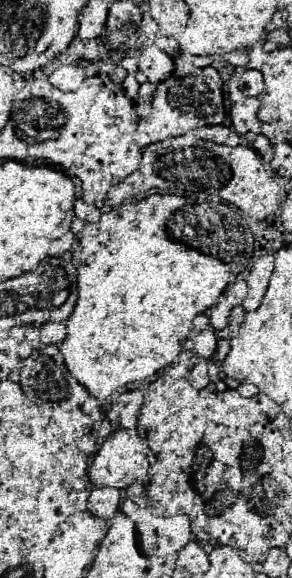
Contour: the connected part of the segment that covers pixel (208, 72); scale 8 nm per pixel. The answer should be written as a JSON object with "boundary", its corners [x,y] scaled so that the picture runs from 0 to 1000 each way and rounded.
{"boundary":[[[500,29],[486,36],[486,57],[500,61],[507,71],[521,71],[541,85],[555,85],[575,99],[589,99],[589,130],[562,130],[548,144],[527,144],[521,157],[521,192],[507,202],[473,206],[466,216],[466,247],[479,258],[507,254],[521,244],[548,244],[568,237],[603,237],[603,234],[644,234],[664,220],[692,216],[733,216],[767,209],[767,161],[760,161],[760,144],[747,126],[726,116],[678,119],[623,102],[623,85],[603,67],[582,67],[541,54],[541,47]]]}

